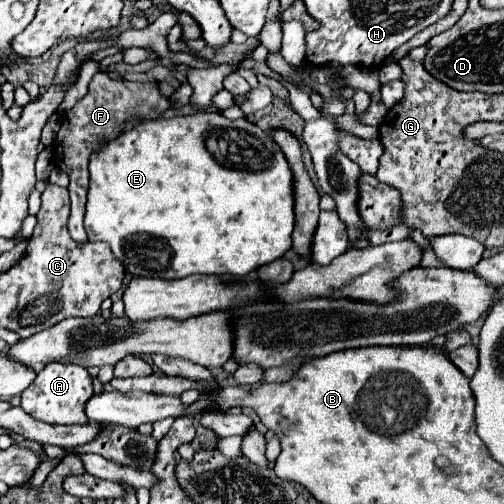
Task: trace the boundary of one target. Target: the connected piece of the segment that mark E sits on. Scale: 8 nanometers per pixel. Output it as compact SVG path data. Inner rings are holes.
M195 112L189 116L161 118L161 120L137 124L135 128L123 132L113 142L103 144L103 148L91 156L89 172L91 172L91 182L89 182L89 198L87 198L87 214L85 214L87 236L91 242L107 242L113 254L125 266L125 272L129 276L149 276L149 278L169 278L169 280L185 278L191 274L247 276L259 266L281 258L291 248L291 232L295 226L293 172L283 156L283 150L271 138L271 134L267 134L257 124L251 124L245 118L233 122L223 118L221 112Z

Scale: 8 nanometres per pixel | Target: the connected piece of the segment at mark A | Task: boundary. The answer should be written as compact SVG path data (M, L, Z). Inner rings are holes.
M47 364L43 368L35 382L21 394L21 408L29 416L43 420L47 424L63 424L63 426L73 426L73 424L87 424L85 416L85 402L93 396L93 384L91 376L85 368L75 366L75 364Z

